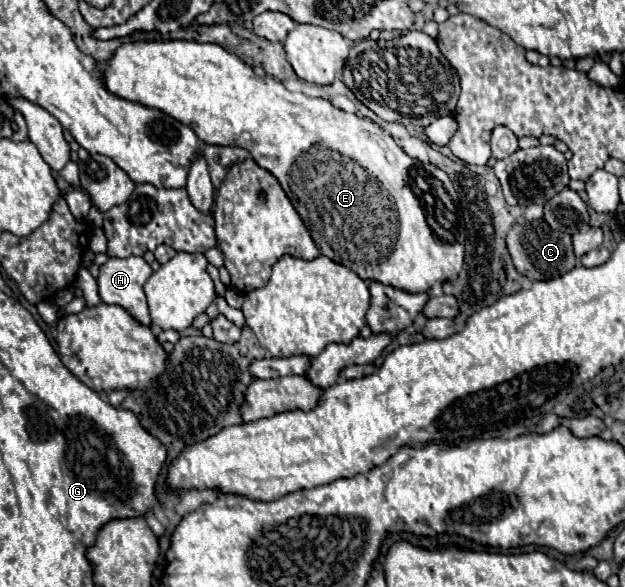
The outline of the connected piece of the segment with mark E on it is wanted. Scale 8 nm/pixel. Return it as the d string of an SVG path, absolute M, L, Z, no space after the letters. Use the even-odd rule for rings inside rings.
M136 40L136 42L126 42L122 44L112 56L110 60L104 64L106 68L102 70L102 80L104 86L108 88L108 92L124 98L124 100L132 100L138 104L144 104L148 108L156 108L166 112L168 116L180 120L182 124L190 126L196 136L206 142L206 144L216 144L216 146L240 146L244 150L248 150L252 154L252 158L266 168L268 172L272 172L278 182L282 184L286 196L290 198L290 202L294 204L296 212L300 214L302 222L306 224L308 232L312 234L312 240L316 242L318 250L322 256L328 256L330 260L344 264L346 268L354 270L362 280L376 280L380 284L388 284L394 288L400 288L404 292L428 292L432 290L432 286L436 282L454 282L462 264L464 264L464 242L466 242L466 228L464 228L464 218L460 214L460 210L452 204L452 182L446 176L444 170L440 170L438 166L432 164L422 164L420 160L408 156L394 140L392 136L378 124L374 124L370 118L360 118L356 114L344 112L340 108L336 108L330 100L324 98L310 98L302 92L290 92L280 80L274 80L272 76L264 74L258 76L250 66L246 66L236 54L224 50L220 44L200 44L194 40ZM396 202L396 210L398 210L398 234L394 240L394 222L392 222L392 208L384 208L384 206L394 206Z

